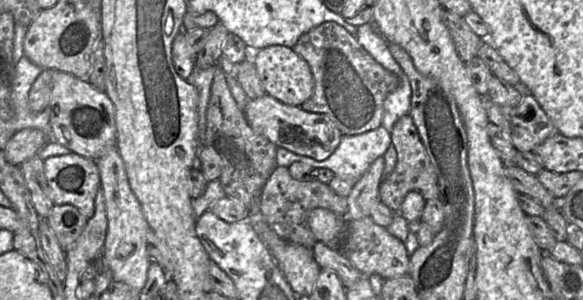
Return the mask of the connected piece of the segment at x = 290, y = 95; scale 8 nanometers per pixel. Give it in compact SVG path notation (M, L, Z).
M282 45L269 46L253 52L252 60L265 94L291 106L301 106L312 96L314 78L311 68L292 48Z

